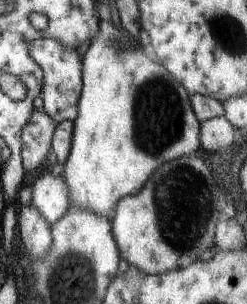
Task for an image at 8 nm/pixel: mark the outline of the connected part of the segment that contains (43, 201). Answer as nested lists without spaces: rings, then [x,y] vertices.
[[[46,171],[41,173],[36,182],[34,182],[31,202],[32,205],[36,205],[41,210],[42,216],[45,216],[45,219],[50,224],[54,224],[71,207],[70,193],[68,183],[62,175],[54,176],[53,173]]]

